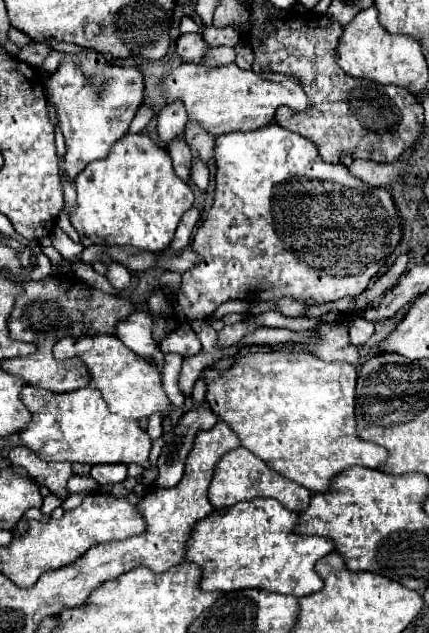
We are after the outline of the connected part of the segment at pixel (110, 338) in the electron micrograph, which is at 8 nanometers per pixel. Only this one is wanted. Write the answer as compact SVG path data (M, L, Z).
M82 335L64 337L54 345L56 359L80 357L90 371L92 385L102 393L108 409L124 419L138 421L140 417L150 417L152 413L162 413L170 409L170 401L160 383L160 371L156 365L148 365L144 357L130 351L116 335Z

